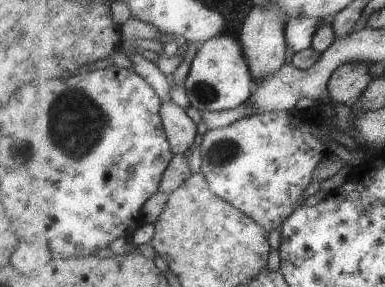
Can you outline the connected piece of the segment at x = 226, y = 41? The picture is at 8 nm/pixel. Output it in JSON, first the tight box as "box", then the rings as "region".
{"box":[185,33,256,110],"region":[[[230,33],[214,37],[201,45],[194,58],[185,85],[193,106],[202,110],[230,110],[238,108],[253,95],[256,78],[245,55],[245,48]]]}

